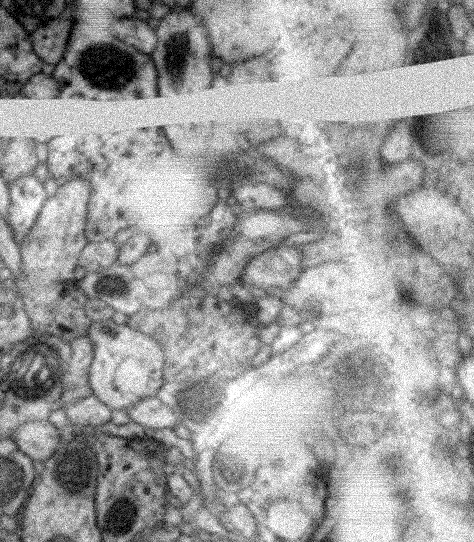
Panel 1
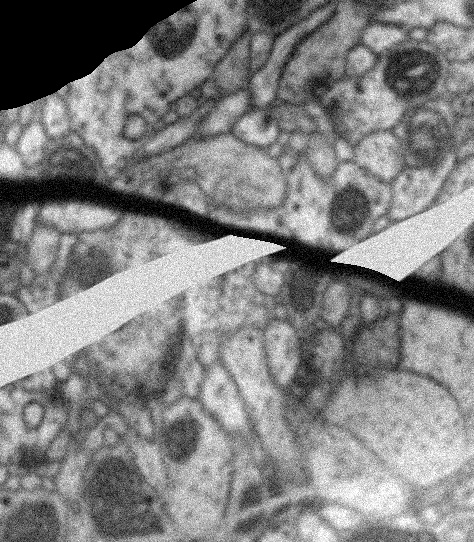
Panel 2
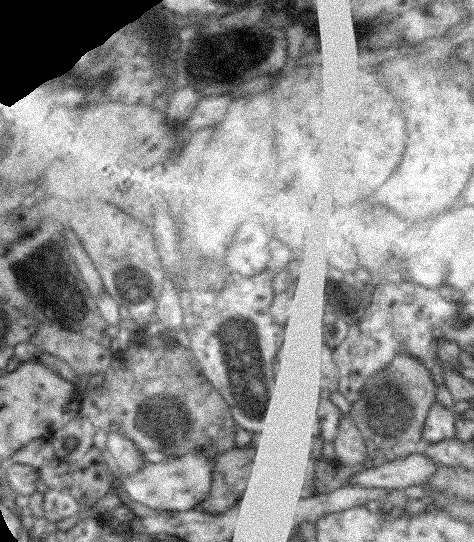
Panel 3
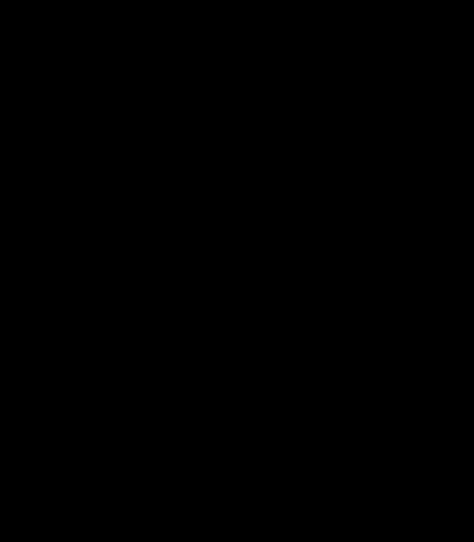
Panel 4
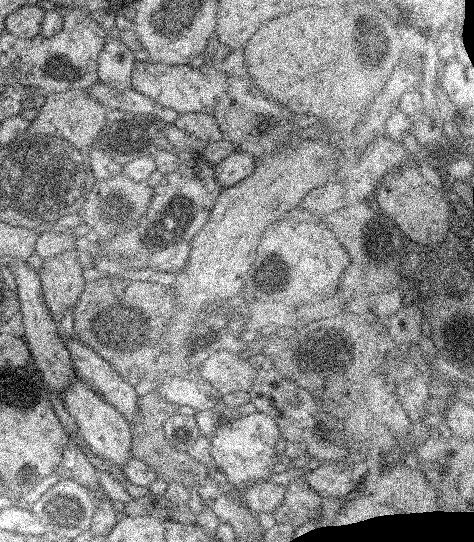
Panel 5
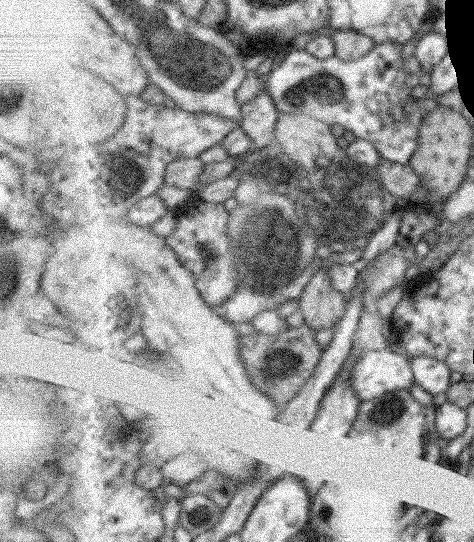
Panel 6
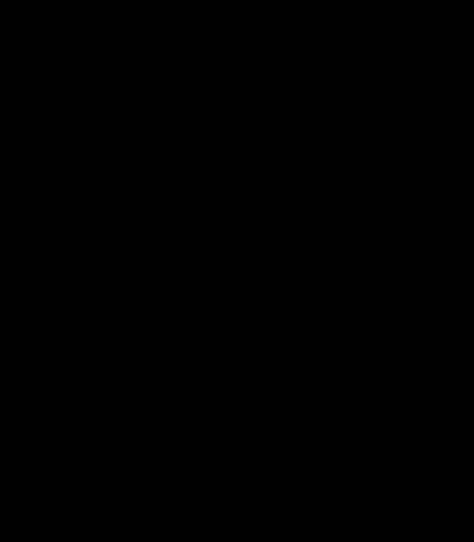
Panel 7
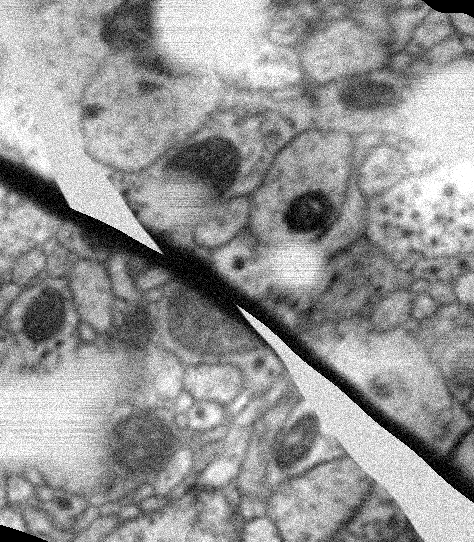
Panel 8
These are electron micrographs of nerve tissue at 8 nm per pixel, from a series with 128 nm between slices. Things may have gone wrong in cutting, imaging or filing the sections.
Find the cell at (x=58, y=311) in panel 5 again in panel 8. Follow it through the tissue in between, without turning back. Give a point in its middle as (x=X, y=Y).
(x=221, y=382)

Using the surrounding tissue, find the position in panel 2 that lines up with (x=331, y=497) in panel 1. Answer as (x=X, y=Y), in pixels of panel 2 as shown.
(x=9, y=468)

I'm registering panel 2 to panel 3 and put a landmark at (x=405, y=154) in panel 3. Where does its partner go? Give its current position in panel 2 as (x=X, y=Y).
(x=443, y=385)

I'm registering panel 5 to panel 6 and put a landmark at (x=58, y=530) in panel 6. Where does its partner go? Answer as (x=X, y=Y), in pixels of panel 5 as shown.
(x=323, y=466)

